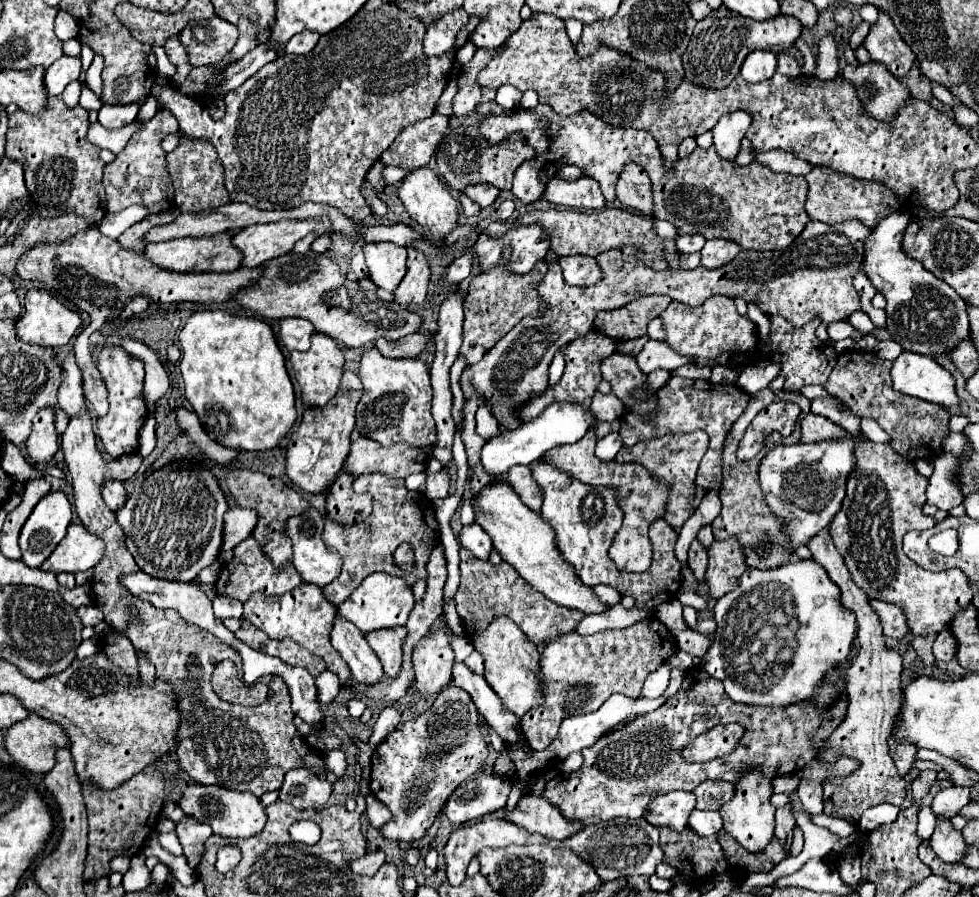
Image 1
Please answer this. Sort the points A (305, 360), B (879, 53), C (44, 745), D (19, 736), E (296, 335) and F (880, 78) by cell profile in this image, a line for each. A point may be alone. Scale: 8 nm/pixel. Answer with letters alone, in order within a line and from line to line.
A
B
C D
E
F

